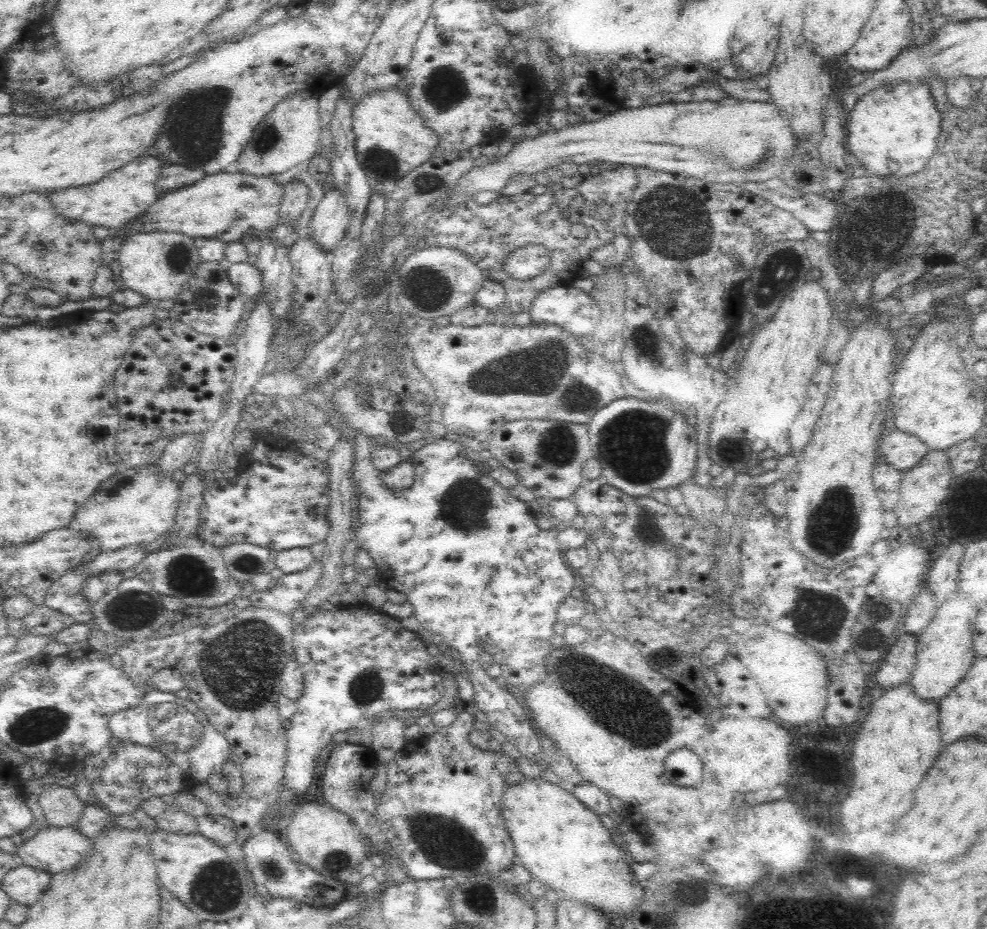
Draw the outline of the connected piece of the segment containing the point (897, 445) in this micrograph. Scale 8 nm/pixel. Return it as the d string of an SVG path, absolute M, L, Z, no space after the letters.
M890 424L886 425L883 434L886 434L886 438L882 438L880 442L878 459L898 472L914 468L931 451L915 436L904 434Z

